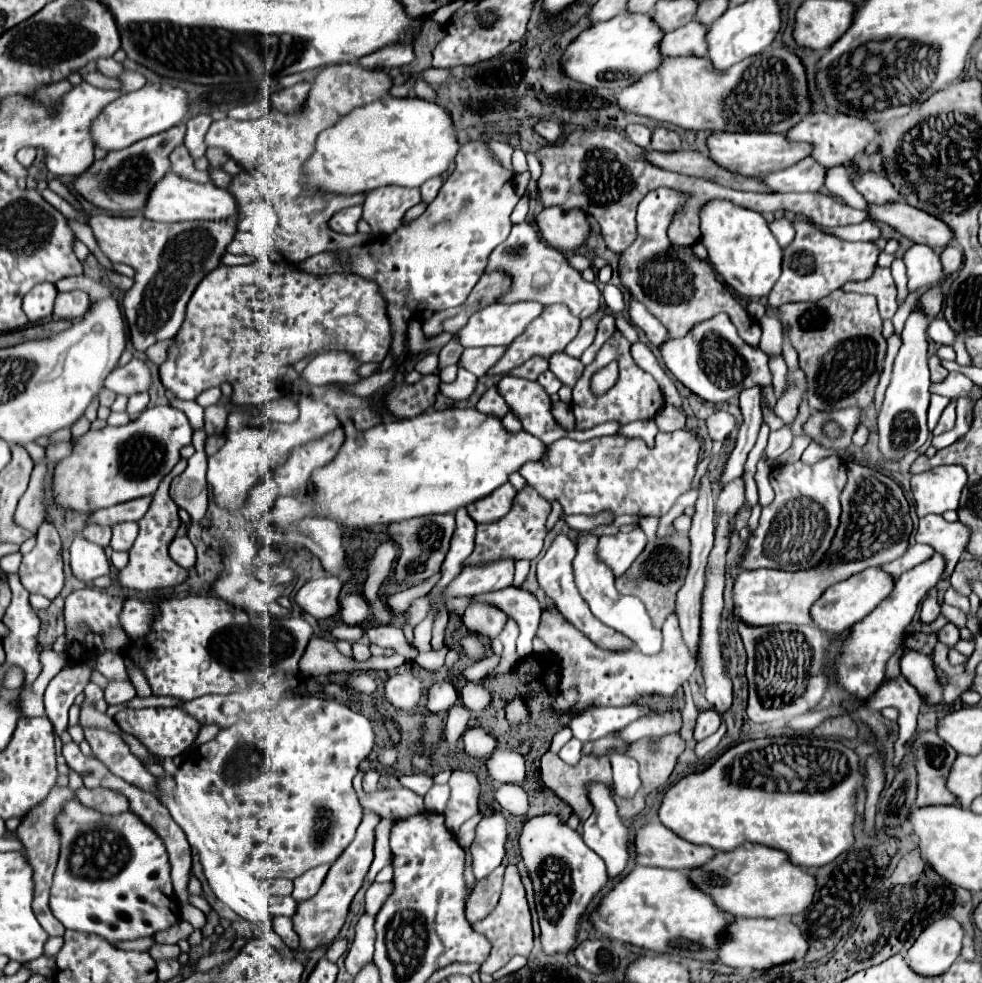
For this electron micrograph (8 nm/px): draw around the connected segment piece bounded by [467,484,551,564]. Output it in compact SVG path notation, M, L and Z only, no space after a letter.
M525 484L517 496L515 502L509 510L507 516L503 516L499 522L489 522L489 524L477 524L477 538L475 538L475 550L471 554L471 558L467 560L467 564L475 564L475 562L489 562L501 556L511 556L513 560L533 560L541 548L543 548L543 540L547 536L547 516L551 514L551 504L537 494L537 490L529 484Z

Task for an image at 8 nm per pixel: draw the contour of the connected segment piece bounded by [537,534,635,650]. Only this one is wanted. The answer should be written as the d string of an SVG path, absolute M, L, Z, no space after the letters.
M559 534L555 536L555 540L551 542L549 550L545 552L545 556L539 560L537 564L537 580L539 580L539 586L545 590L545 594L553 600L553 604L557 606L557 610L577 628L581 630L591 642L595 642L597 646L603 646L605 650L627 650L627 648L635 648L633 642L629 638L625 638L623 634L619 634L617 630L613 630L611 626L605 626L603 622L599 622L589 606L583 602L583 598L579 596L577 588L575 588L575 582L573 582L573 568L571 568L571 562L575 558L575 544L571 542L569 536L565 534Z

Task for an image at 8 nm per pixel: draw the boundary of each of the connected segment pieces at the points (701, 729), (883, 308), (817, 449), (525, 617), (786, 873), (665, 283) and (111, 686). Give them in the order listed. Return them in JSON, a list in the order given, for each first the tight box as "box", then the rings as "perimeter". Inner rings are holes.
[{"box":[695,710,721,740],"perimeter":[[[715,710],[701,712],[697,716],[697,724],[695,724],[695,740],[703,740],[703,738],[711,736],[713,732],[717,732],[719,726],[721,726],[721,718],[719,718],[719,714],[715,714]]]},{"box":[845,268,897,318],"perimeter":[[[875,268],[871,278],[867,280],[857,280],[857,282],[847,282],[845,284],[847,292],[857,292],[857,294],[871,294],[877,298],[881,318],[893,318],[897,312],[897,286],[891,276],[889,268]]]},{"box":[801,442,835,464],"perimeter":[[[811,442],[811,444],[807,446],[807,450],[803,452],[801,460],[803,460],[805,464],[813,464],[813,462],[817,462],[817,460],[821,460],[821,458],[829,456],[829,454],[835,454],[835,452],[829,452],[829,450],[823,450],[821,446],[815,446],[815,442]]]},{"box":[473,586,541,658],"perimeter":[[[509,586],[509,588],[497,590],[497,592],[487,592],[487,594],[475,596],[473,600],[491,602],[491,604],[499,606],[507,616],[515,618],[515,622],[519,622],[521,634],[517,638],[517,654],[521,658],[533,650],[531,640],[537,632],[539,618],[541,618],[541,604],[535,598],[535,594],[531,594],[523,588],[517,588],[517,586]]]},{"box":[689,842,817,918],"perimeter":[[[745,842],[733,852],[717,852],[711,862],[689,872],[689,878],[715,898],[727,914],[737,918],[779,918],[801,914],[811,906],[817,892],[817,878],[795,866],[789,854],[763,844]]]},{"box":[619,188,761,346],"perimeter":[[[667,188],[653,190],[641,200],[637,208],[637,238],[625,252],[619,254],[621,286],[669,330],[669,336],[683,336],[697,322],[725,312],[737,326],[741,338],[751,346],[757,346],[761,336],[759,324],[753,322],[745,308],[739,306],[739,302],[733,298],[733,294],[721,282],[717,282],[713,266],[697,258],[691,248],[681,248],[681,254],[677,254],[679,246],[675,246],[667,236],[671,214],[675,214],[679,204],[685,200],[685,194]],[[687,252],[689,256],[685,256]]]},{"box":[105,680,137,704],"perimeter":[[[109,680],[107,688],[105,688],[105,700],[109,704],[123,704],[123,702],[129,702],[137,696],[135,692],[135,686],[125,680],[125,682],[117,682],[117,680]]]}]

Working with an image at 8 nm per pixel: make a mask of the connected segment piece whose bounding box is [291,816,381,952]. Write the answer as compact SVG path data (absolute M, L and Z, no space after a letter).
M363 816L353 842L343 850L343 854L329 868L329 872L323 880L323 886L319 888L319 894L297 904L297 910L291 920L293 920L293 930L299 936L299 946L305 952L311 952L319 946L329 946L339 936L339 932L345 924L347 912L349 912L349 904L351 904L353 896L357 894L357 890L361 888L365 874L373 862L373 828L377 826L379 820L381 820L379 816Z

